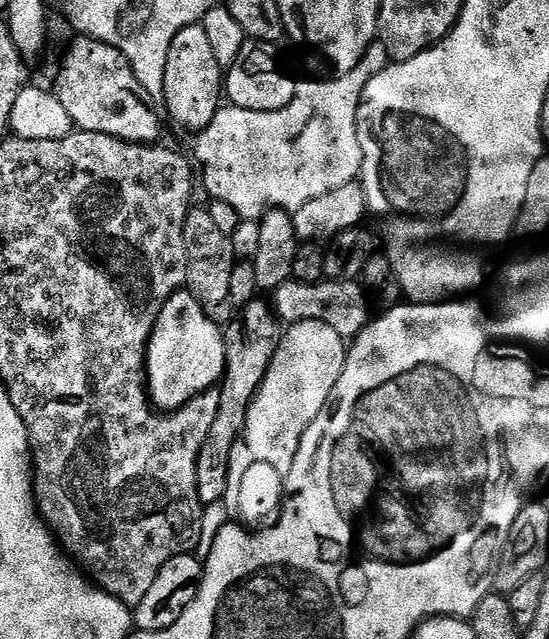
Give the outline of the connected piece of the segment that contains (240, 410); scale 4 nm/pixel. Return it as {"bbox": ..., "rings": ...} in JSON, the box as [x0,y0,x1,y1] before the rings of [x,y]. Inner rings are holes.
{"bbox":[198,297,282,504],"rings":[[[257,297],[239,308],[232,322],[223,328],[226,361],[224,377],[219,384],[220,404],[218,417],[206,433],[206,445],[198,453],[198,497],[201,504],[219,503],[224,499],[228,486],[228,474],[232,464],[232,453],[244,434],[246,417],[262,381],[272,364],[274,353],[280,344],[282,324],[275,313],[273,304]]]}

